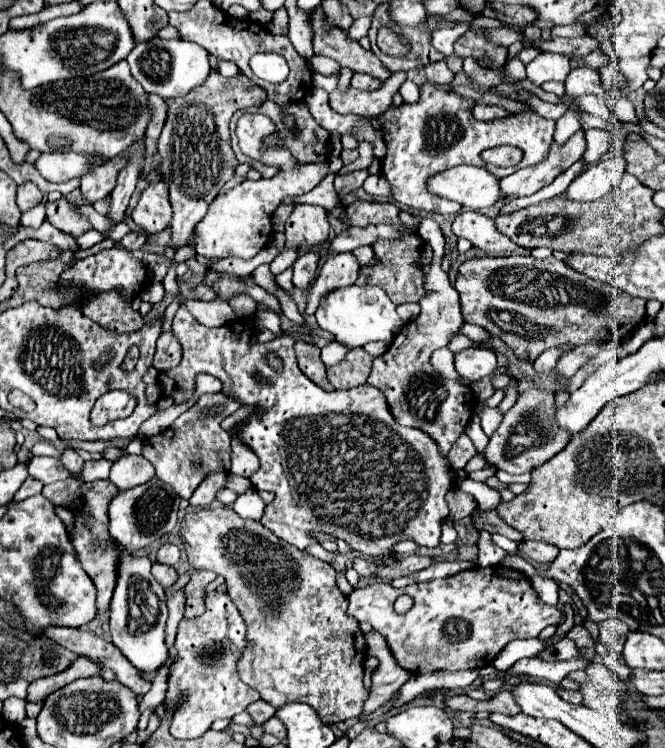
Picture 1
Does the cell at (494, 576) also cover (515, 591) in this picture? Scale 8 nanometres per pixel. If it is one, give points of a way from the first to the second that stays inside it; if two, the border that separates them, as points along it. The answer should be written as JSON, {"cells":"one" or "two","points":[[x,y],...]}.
{"cells":"one","points":[[504,583]]}

